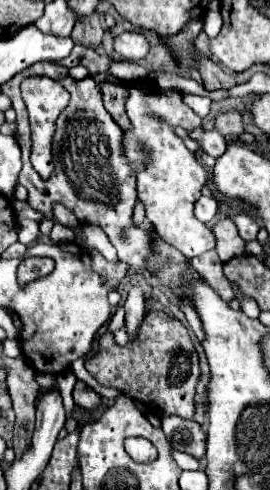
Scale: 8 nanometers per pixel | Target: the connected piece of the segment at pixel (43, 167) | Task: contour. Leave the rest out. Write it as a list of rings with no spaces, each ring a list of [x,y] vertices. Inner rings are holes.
[[[31,76],[21,82],[21,94],[25,100],[25,106],[29,110],[29,120],[31,120],[31,138],[33,138],[33,150],[31,150],[31,164],[33,168],[43,176],[49,178],[53,170],[53,158],[51,158],[51,136],[55,132],[55,120],[61,114],[61,110],[69,102],[69,92],[55,80],[45,78],[45,76]]]

